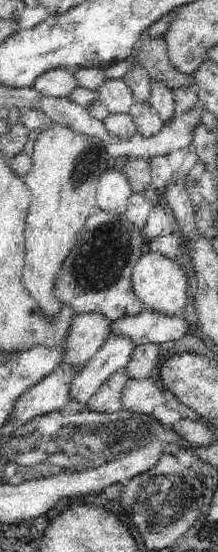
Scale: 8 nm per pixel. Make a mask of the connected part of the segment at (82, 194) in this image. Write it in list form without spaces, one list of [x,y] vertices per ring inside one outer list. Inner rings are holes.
[[[48,123],[32,149],[32,168],[24,182],[31,191],[25,224],[23,285],[51,319],[64,306],[53,295],[53,284],[64,259],[74,246],[86,219],[96,208],[99,176],[108,169],[109,154],[104,143],[77,133],[66,125]]]

